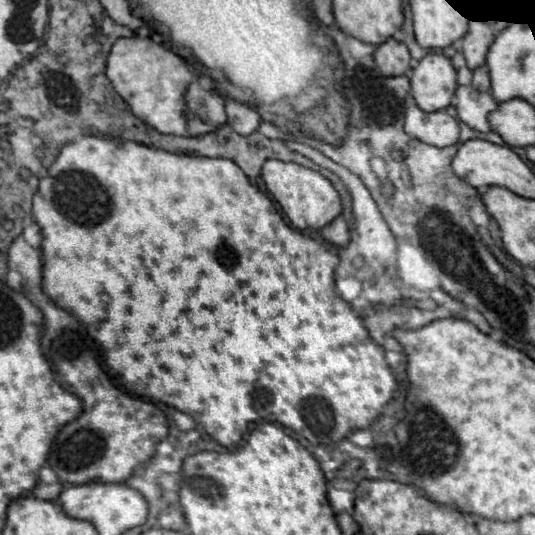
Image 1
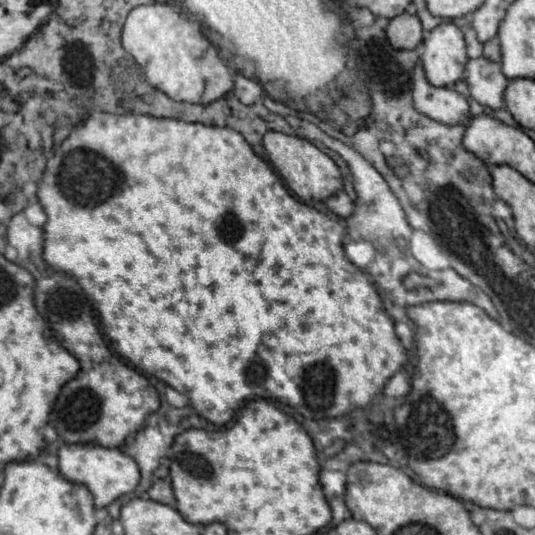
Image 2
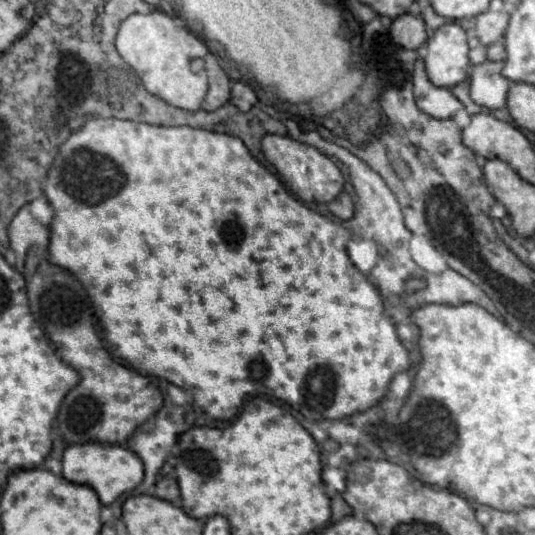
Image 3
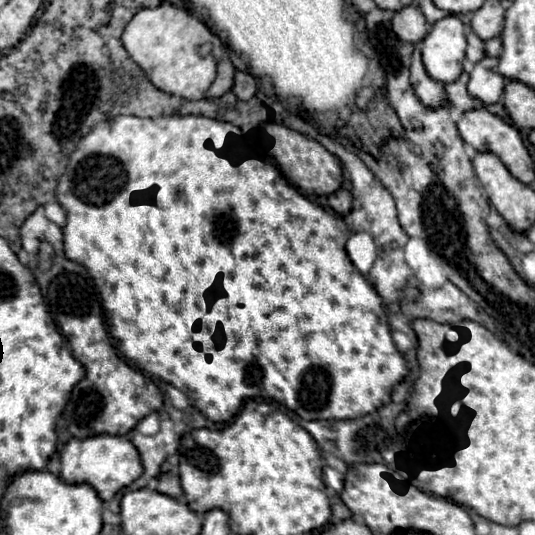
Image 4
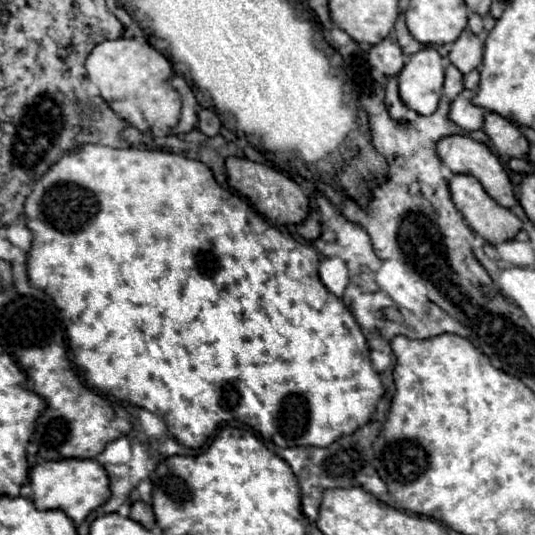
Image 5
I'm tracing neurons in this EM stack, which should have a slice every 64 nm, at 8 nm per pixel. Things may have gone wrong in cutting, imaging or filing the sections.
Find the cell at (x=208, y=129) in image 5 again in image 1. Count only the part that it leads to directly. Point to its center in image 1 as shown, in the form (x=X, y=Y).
(x=240, y=117)

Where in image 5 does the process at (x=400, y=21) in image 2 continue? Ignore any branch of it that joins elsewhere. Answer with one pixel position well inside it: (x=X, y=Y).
(x=387, y=57)

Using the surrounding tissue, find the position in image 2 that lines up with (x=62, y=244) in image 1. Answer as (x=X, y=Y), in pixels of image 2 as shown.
(x=60, y=221)

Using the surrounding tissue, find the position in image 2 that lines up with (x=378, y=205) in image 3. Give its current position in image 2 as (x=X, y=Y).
(x=377, y=202)

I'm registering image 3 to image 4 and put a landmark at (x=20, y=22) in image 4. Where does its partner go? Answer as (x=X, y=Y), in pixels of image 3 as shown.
(x=14, y=17)

